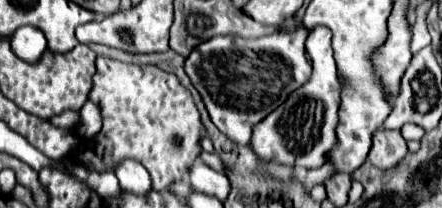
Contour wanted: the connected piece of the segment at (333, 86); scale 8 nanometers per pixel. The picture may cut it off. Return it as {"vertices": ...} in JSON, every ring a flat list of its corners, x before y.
{"vertices":[[313,26,307,30,305,48,313,60,315,74,311,80,289,94,289,98,275,108,265,120,253,126,249,146,265,162,279,162,293,168,319,168,329,160,337,142,341,84,337,78,337,66,331,50,331,32,325,26]]}

